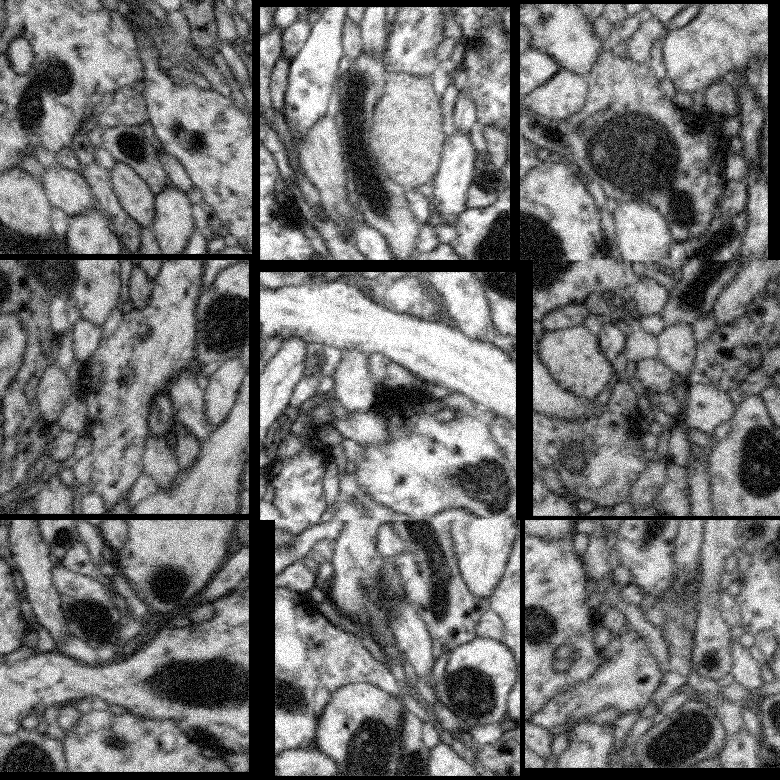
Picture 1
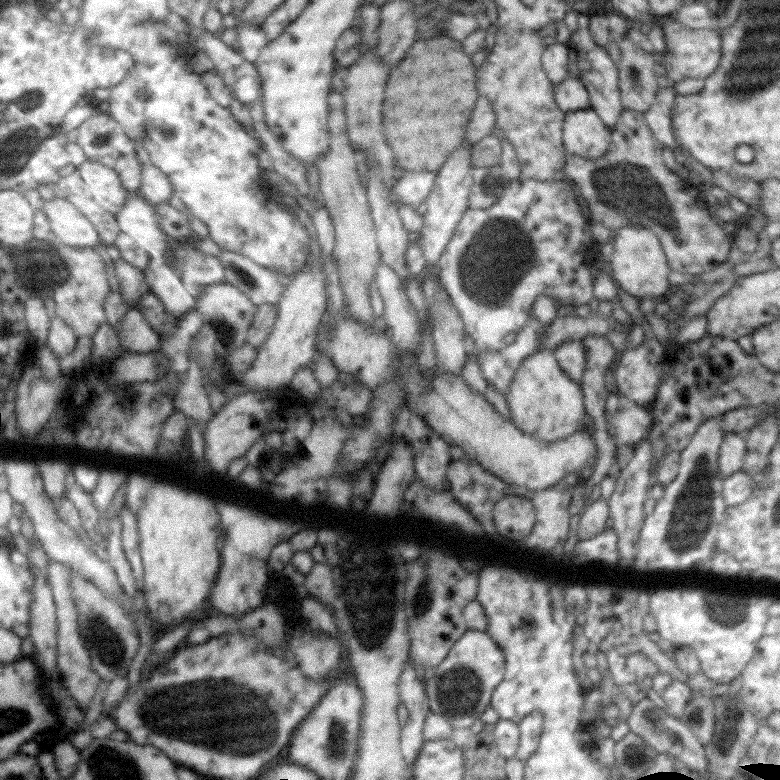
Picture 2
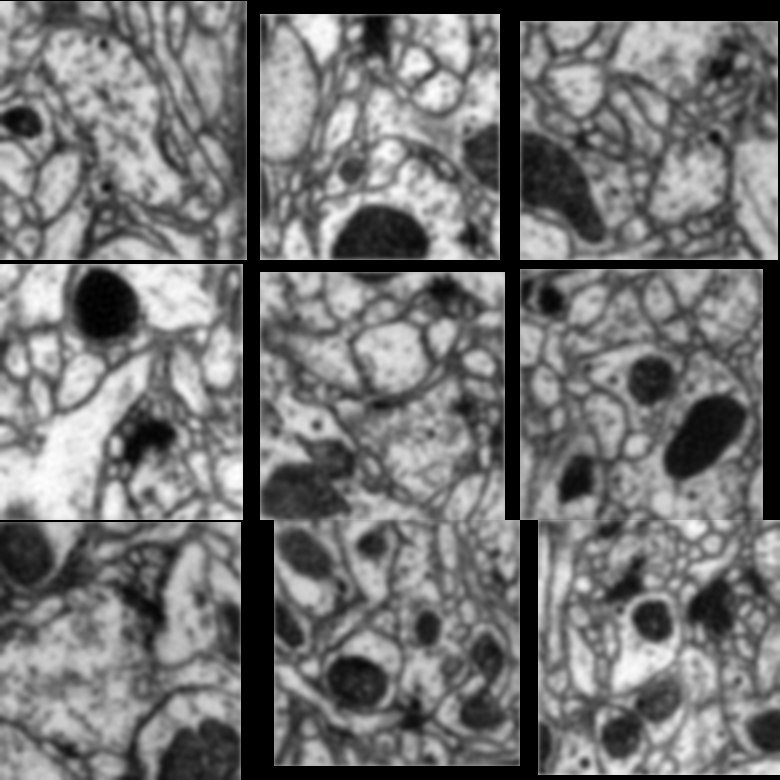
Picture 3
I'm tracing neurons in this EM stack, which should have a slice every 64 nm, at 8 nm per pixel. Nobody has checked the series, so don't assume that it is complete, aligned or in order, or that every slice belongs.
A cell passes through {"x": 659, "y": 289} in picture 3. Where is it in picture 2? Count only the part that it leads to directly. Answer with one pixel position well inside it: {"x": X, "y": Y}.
{"x": 773, "y": 345}

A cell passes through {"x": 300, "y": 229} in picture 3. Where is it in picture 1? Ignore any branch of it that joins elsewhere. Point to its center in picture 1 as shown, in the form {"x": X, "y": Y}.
{"x": 466, "y": 299}

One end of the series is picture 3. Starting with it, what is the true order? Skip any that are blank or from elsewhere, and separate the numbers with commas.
3, 1, 2

